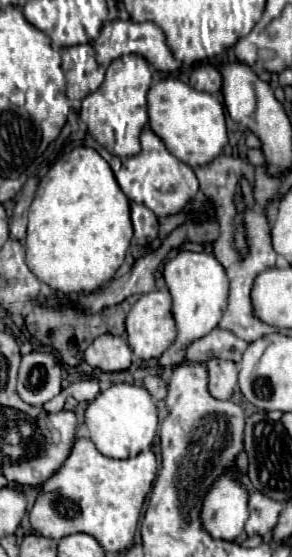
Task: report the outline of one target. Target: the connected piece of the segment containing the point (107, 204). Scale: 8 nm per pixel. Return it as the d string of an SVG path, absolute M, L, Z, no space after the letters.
M72 148L38 184L28 214L26 266L52 290L90 294L114 278L124 262L130 240L130 202L120 190L108 162L94 148Z

